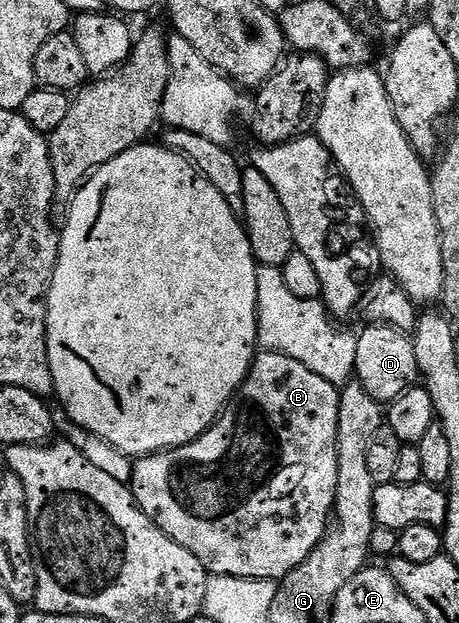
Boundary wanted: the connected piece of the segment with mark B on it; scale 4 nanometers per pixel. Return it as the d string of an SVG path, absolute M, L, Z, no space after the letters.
M269 354L267 360L273 366L254 361L235 405L226 406L207 432L186 446L147 454L133 463L131 486L137 507L175 544L183 544L210 575L286 578L311 556L333 517L339 480L340 389L282 354Z

